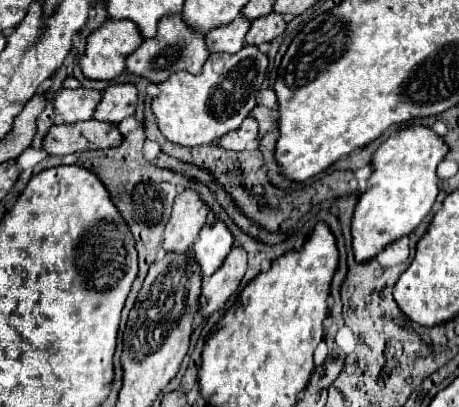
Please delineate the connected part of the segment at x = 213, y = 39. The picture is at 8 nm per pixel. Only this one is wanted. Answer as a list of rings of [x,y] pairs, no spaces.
[[[235,18],[235,22],[229,22],[227,26],[219,26],[219,30],[211,30],[207,34],[207,48],[211,52],[237,52],[243,46],[243,38],[247,36],[247,30],[251,26],[249,18]]]

